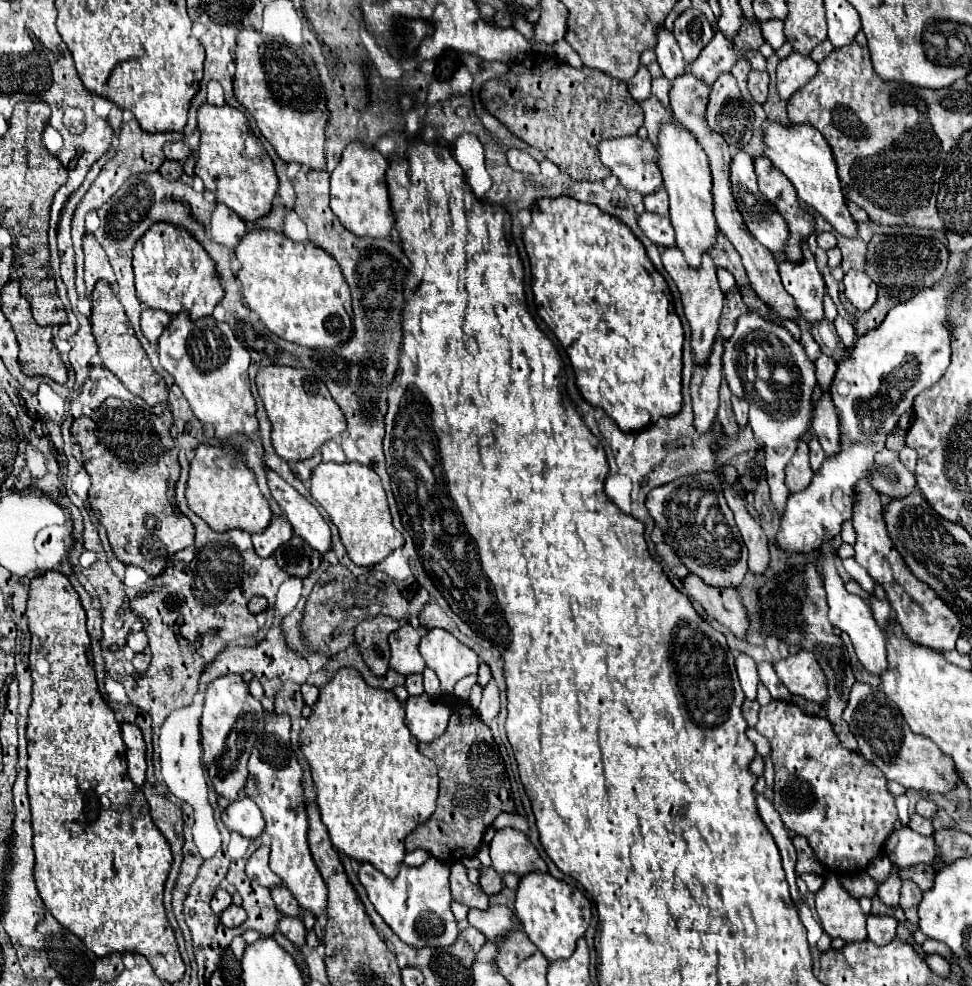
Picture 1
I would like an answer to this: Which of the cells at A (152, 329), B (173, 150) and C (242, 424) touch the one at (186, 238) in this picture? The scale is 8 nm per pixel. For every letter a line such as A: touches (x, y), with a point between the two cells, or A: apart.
A: touches (162, 310)
B: apart
C: touches (189, 315)

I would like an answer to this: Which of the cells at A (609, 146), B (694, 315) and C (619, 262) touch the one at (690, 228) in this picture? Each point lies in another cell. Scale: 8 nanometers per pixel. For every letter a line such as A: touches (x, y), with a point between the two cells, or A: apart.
A: touches (658, 165)
B: touches (685, 258)
C: apart

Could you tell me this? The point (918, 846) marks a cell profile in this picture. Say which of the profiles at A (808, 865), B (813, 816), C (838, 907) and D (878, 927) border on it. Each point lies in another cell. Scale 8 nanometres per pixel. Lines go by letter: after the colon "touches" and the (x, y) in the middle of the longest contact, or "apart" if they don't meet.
A: apart
B: touches (886, 840)
C: apart
D: apart

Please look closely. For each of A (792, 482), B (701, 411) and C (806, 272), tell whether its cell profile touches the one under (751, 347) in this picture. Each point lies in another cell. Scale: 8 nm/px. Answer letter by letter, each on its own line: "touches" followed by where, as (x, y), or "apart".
A: touches (786, 465)
B: touches (721, 360)
C: touches (805, 352)

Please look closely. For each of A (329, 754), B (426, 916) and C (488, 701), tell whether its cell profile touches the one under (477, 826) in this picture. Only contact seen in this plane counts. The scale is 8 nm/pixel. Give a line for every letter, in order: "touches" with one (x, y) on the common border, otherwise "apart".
A: touches (437, 796)
B: touches (439, 860)
C: touches (481, 719)

